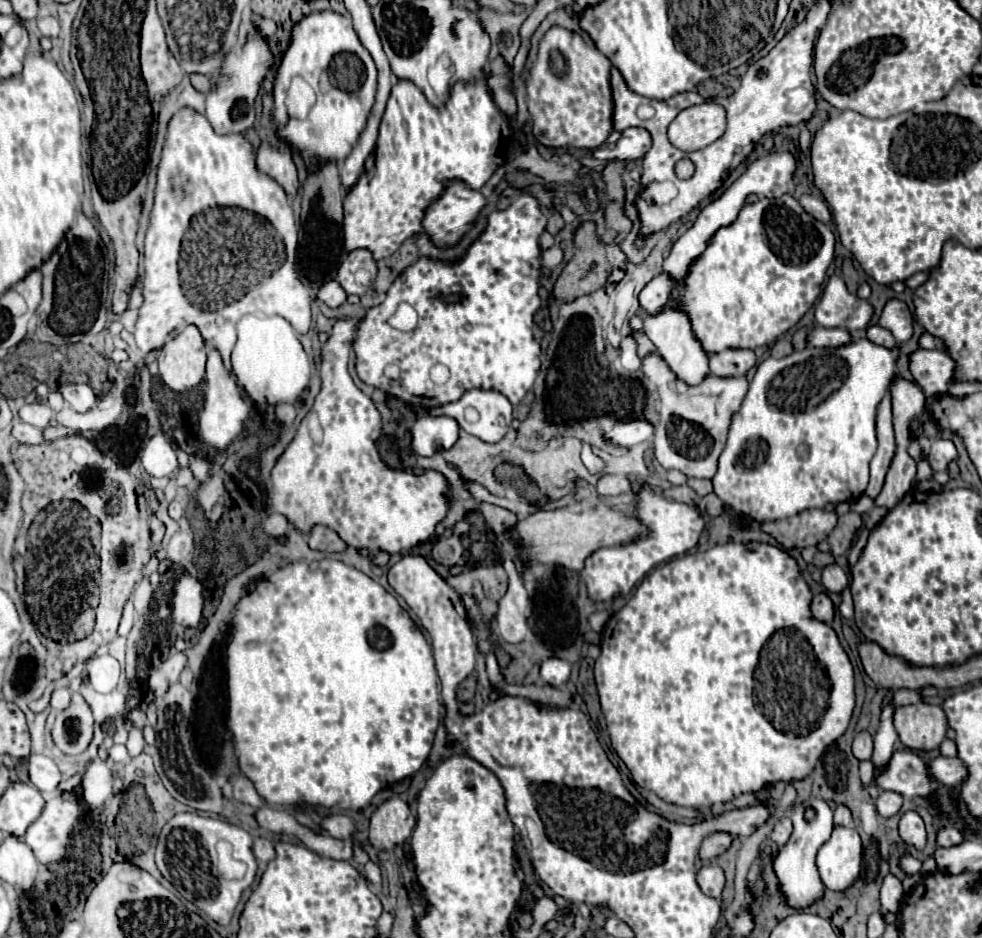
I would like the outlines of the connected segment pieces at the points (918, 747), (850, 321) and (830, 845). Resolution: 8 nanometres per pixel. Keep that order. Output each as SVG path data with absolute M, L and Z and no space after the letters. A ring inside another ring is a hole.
M917 703L895 707L893 725L905 747L913 751L931 751L945 739L947 717L937 705Z
M837 275L829 277L823 297L815 307L815 321L821 327L841 327L841 329L865 329L873 317L873 305L867 299L859 299L849 293L845 281ZM859 301L859 307L853 309L853 303Z
M835 827L831 839L817 853L817 869L823 885L845 891L861 873L861 837L855 829Z

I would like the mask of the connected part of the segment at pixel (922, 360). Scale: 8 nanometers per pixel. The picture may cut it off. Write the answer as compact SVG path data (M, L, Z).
M919 349L911 355L911 373L927 397L947 393L947 383L955 377L955 361L945 351Z

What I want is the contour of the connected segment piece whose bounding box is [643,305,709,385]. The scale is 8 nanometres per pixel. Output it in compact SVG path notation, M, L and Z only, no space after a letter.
M665 305L657 315L647 315L643 319L643 329L649 335L649 339L655 343L655 349L661 353L661 357L667 361L667 365L675 371L679 379L683 379L689 385L697 385L703 381L703 377L709 373L707 353L701 347L701 341L693 335L693 327L689 323L689 315L685 315L683 309Z

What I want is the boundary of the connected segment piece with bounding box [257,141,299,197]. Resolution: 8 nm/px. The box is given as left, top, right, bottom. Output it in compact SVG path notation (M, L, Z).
M265 141L257 151L257 167L259 171L271 175L287 191L289 197L295 197L299 189L299 181L291 151L281 149L273 141Z

